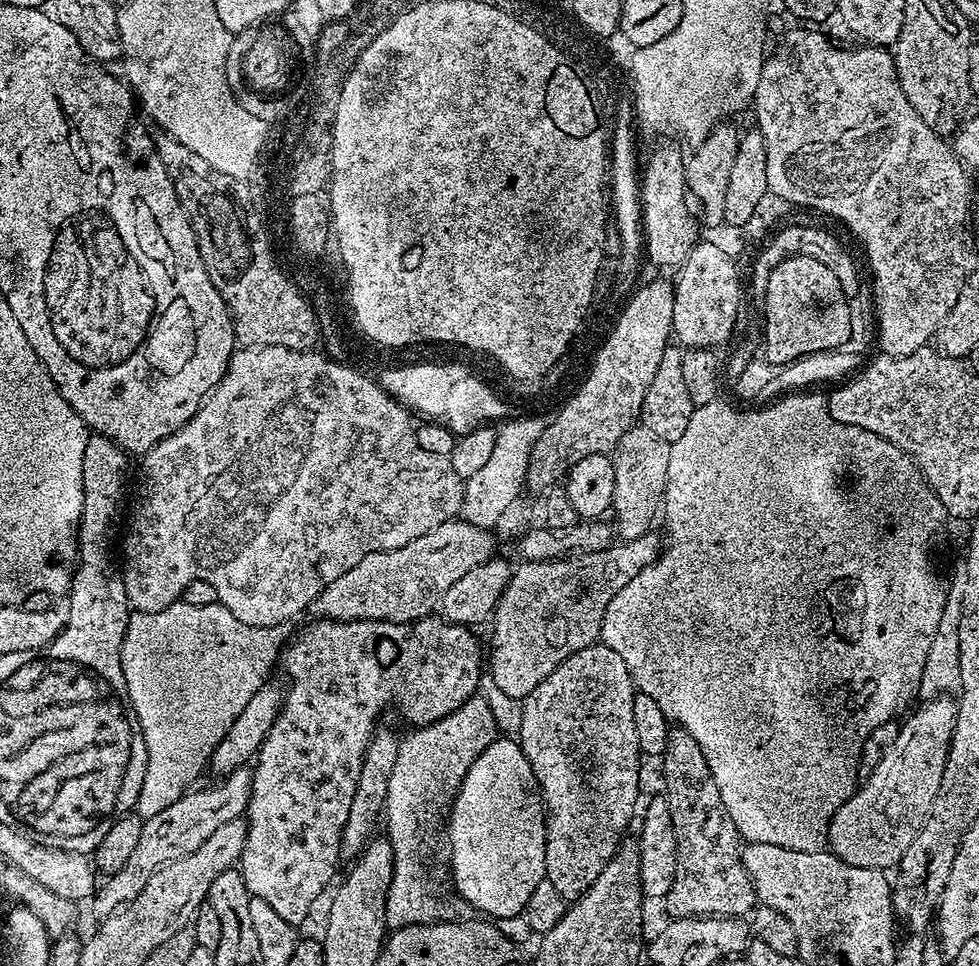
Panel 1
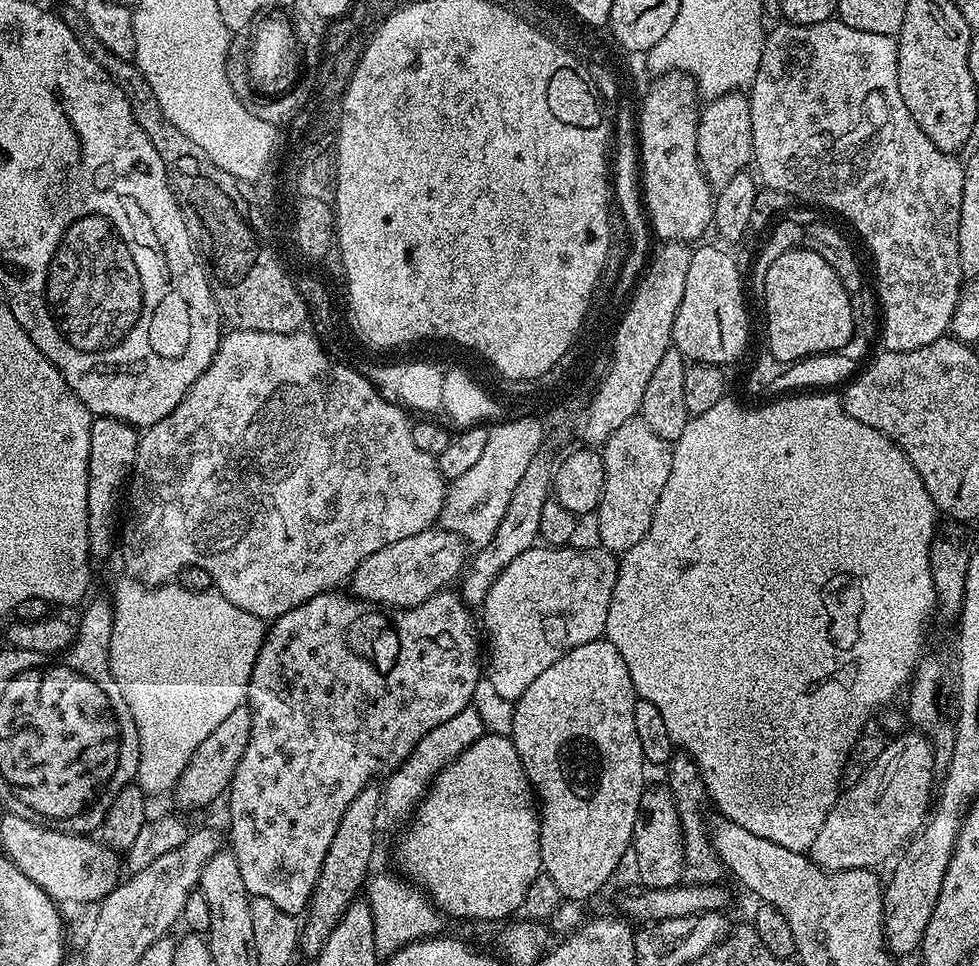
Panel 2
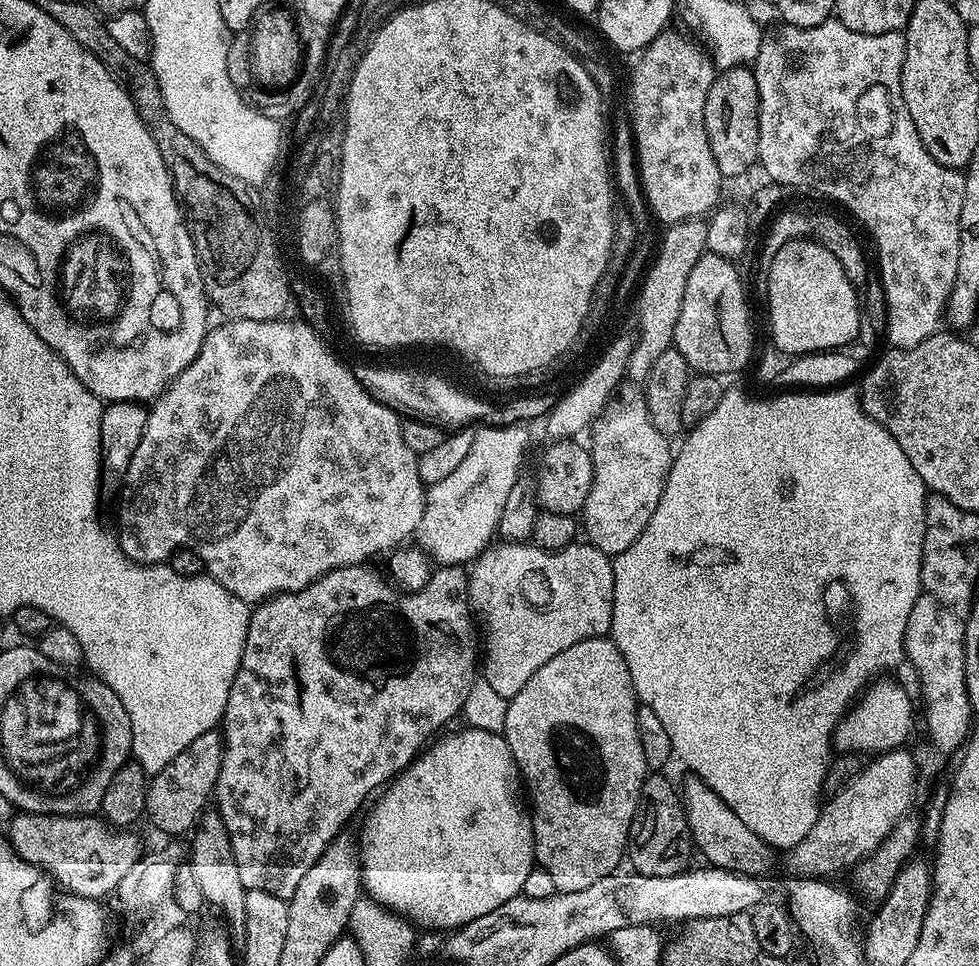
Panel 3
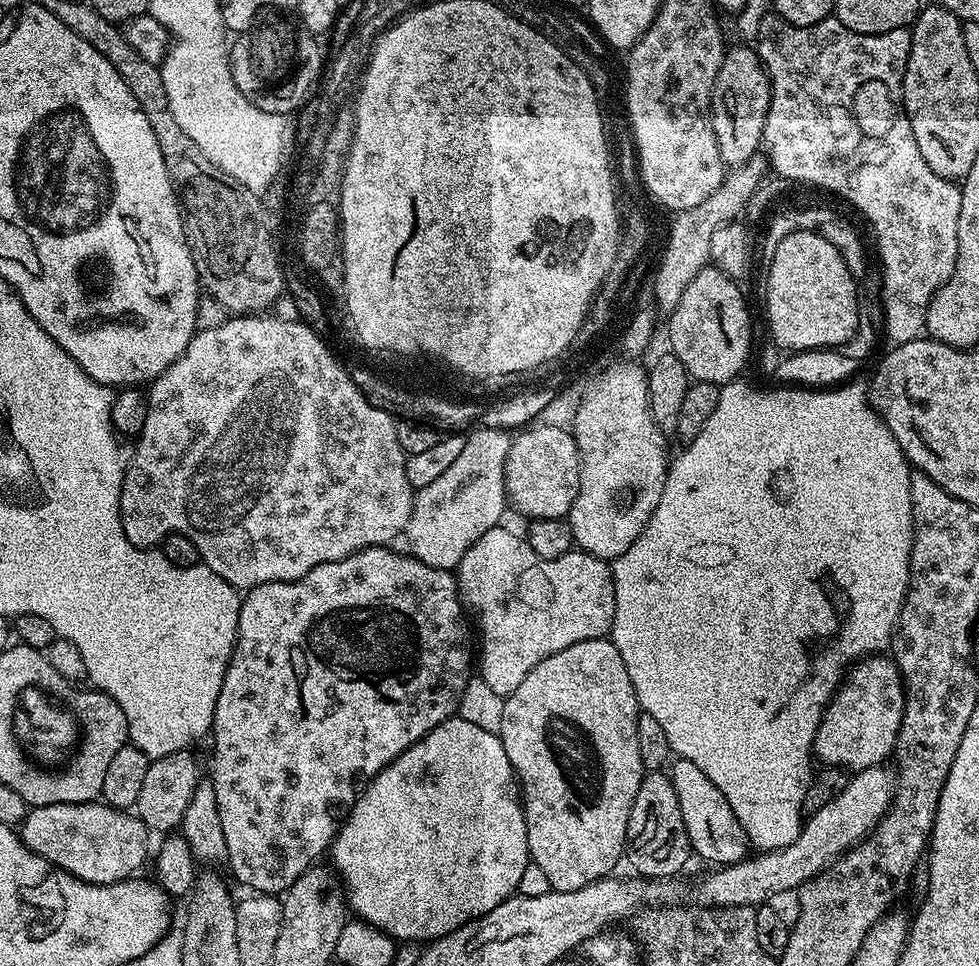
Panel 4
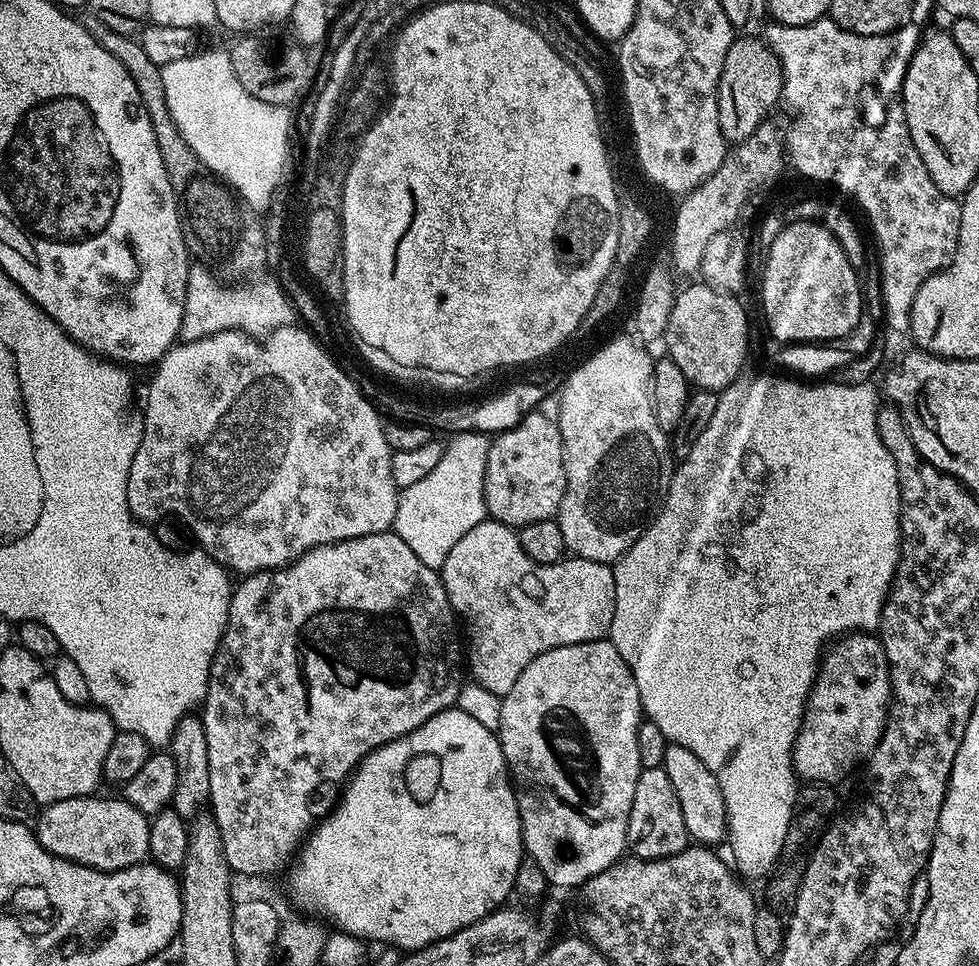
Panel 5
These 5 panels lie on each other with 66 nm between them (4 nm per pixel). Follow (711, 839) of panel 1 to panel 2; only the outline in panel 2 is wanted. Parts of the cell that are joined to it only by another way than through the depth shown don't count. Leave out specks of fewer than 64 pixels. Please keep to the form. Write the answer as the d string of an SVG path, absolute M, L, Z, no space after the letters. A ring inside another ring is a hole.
M680 750L668 761L666 771L668 771L666 787L672 793L674 806L678 810L678 818L682 826L682 838L684 839L683 879L689 884L714 884L723 881L726 869L712 848L712 840L708 836L706 827L706 816L704 820L704 803L707 805L710 800L708 787L704 784L696 761L687 752Z

